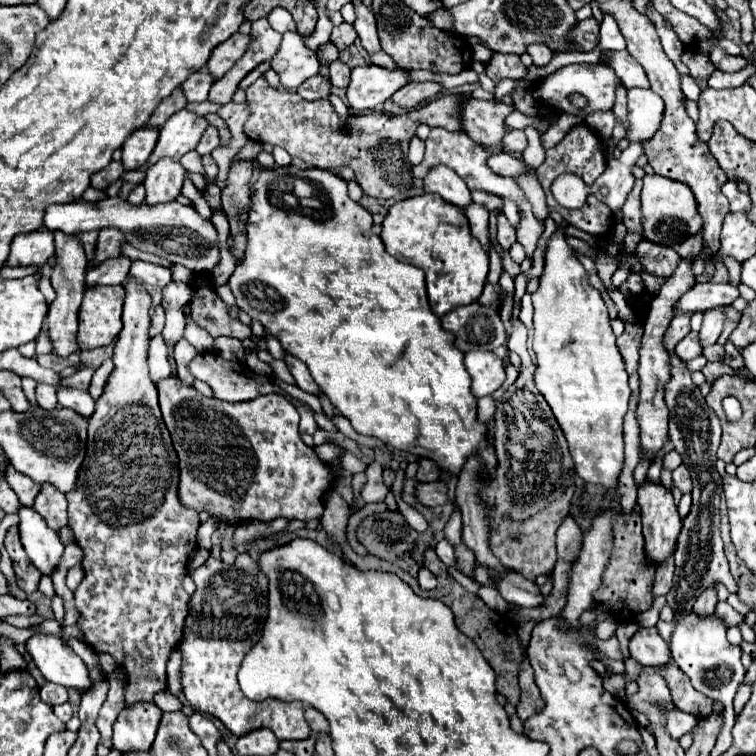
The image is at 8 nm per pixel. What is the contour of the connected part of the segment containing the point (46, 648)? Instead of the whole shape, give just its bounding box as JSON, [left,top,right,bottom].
[26,634,92,690]

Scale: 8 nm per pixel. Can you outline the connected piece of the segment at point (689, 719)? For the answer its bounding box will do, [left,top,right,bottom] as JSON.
[666,710,698,738]

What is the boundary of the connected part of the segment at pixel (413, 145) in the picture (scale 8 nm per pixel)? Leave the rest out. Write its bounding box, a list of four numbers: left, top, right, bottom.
[408,136,424,164]

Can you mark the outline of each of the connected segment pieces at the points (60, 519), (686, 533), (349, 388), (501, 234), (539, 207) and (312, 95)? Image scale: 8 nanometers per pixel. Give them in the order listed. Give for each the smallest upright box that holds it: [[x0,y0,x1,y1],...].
[[34,484,68,530],[656,354,738,642],[228,164,496,474],[498,214,516,250],[516,174,548,220],[296,74,330,100]]

